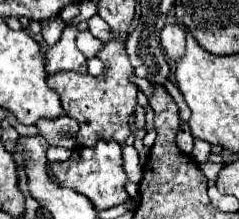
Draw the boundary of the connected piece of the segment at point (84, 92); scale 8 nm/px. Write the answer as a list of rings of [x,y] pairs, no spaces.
[[[106,41],[104,47],[96,55],[104,65],[104,73],[100,77],[92,75],[80,75],[80,73],[52,73],[48,75],[48,87],[52,87],[62,101],[62,109],[66,115],[74,117],[80,125],[78,131],[78,145],[92,147],[98,139],[104,141],[116,141],[124,145],[130,129],[128,129],[128,117],[136,109],[136,93],[138,87],[130,81],[130,75],[134,75],[134,67],[130,65],[126,45],[118,41]]]

